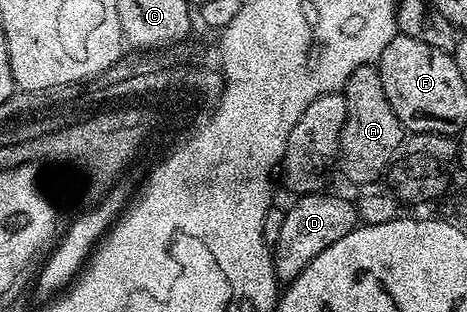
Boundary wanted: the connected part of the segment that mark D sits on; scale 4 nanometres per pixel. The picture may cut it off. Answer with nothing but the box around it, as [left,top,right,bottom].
[272,194,360,284]

